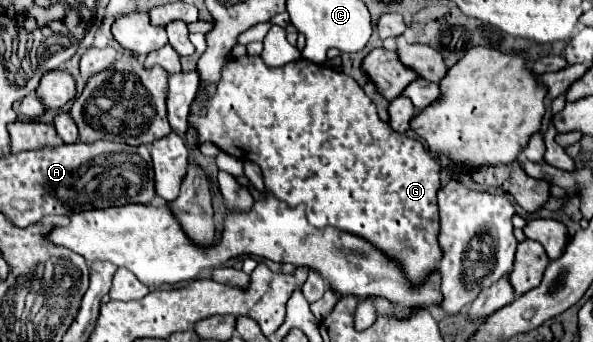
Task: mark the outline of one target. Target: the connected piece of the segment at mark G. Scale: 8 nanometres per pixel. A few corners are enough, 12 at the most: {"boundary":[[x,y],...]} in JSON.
{"boundary":[[225,63],[199,143],[411,287],[441,167],[353,77]]}

